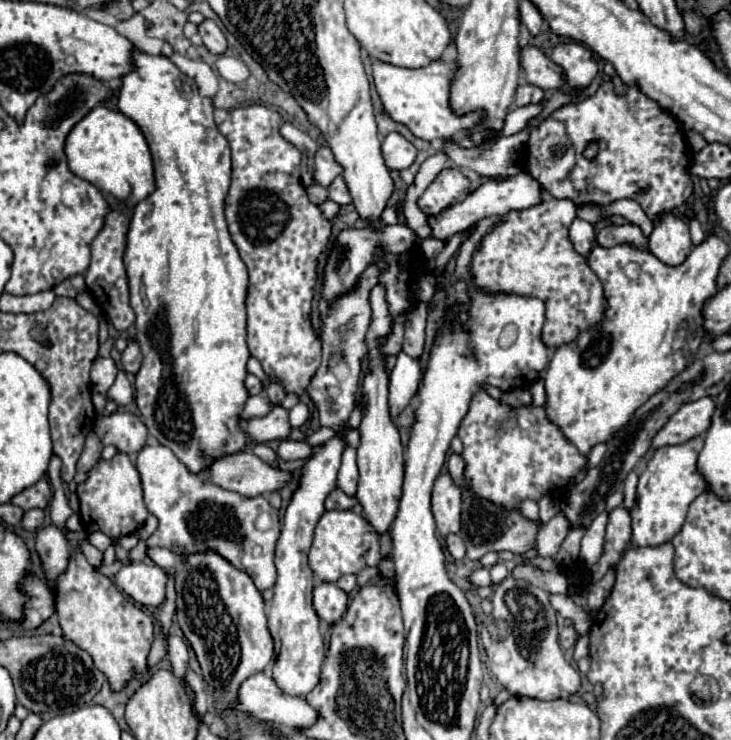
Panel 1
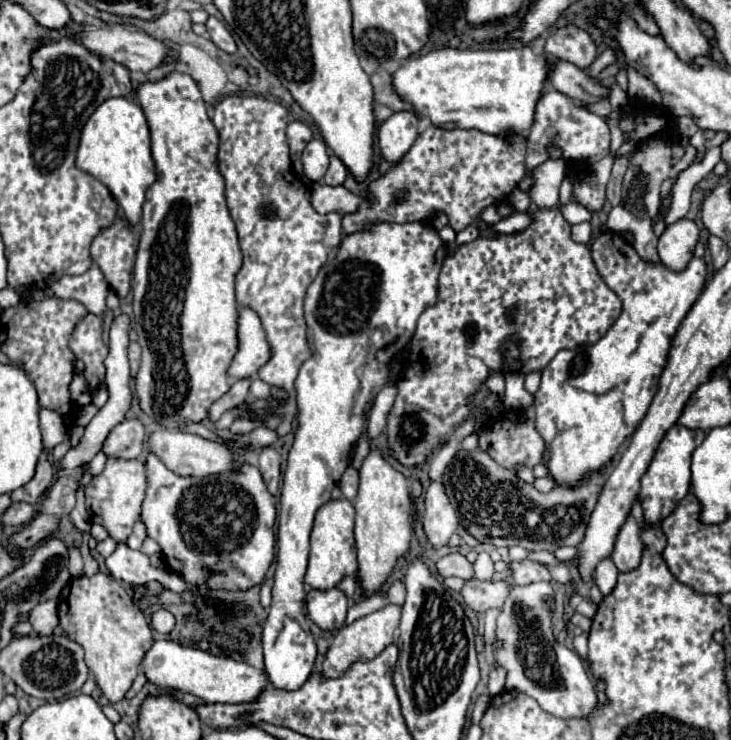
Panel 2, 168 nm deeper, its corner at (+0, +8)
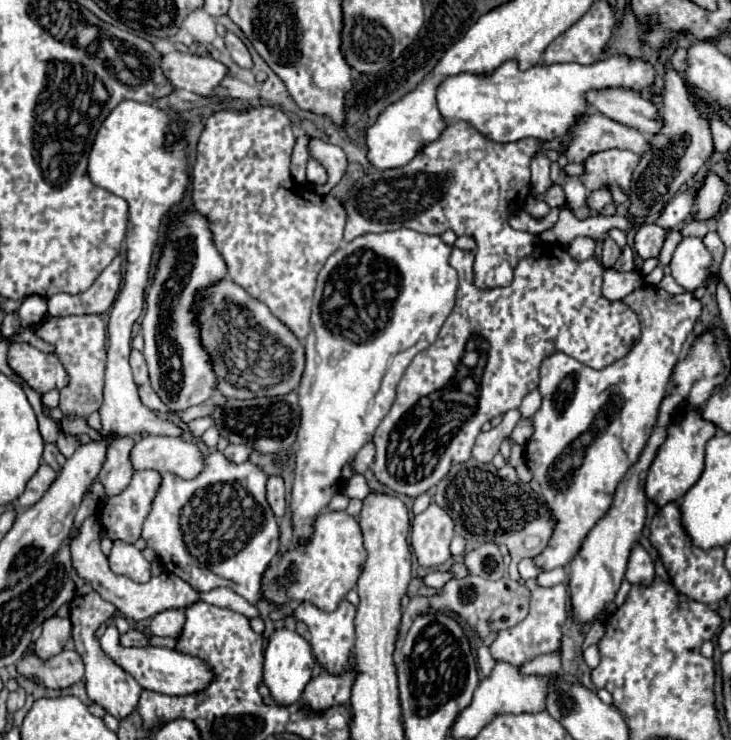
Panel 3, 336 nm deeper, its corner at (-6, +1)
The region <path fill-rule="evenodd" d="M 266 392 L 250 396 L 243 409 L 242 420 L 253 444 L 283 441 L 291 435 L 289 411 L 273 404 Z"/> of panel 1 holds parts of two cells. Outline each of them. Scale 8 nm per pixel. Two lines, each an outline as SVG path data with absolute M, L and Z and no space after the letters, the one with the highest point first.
M261 392L259 395L249 397L243 409L243 423L246 423L250 418L263 417L266 413L269 413L272 403L267 396L266 392Z
M273 404L269 413L248 419L244 426L253 444L267 444L288 439L292 431L289 424L289 411L281 405Z

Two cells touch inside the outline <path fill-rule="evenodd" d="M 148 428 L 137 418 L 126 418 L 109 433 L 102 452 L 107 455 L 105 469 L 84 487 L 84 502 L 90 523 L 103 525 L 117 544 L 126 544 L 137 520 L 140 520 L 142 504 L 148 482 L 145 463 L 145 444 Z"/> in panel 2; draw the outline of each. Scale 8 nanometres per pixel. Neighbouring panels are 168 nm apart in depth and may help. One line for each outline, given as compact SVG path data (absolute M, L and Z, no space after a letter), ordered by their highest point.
M126 418L109 433L102 452L121 460L143 459L148 428L137 418Z
M108 457L102 473L92 477L84 487L84 502L90 523L103 525L117 544L126 544L137 520L140 520L142 504L148 482L143 459L121 460Z

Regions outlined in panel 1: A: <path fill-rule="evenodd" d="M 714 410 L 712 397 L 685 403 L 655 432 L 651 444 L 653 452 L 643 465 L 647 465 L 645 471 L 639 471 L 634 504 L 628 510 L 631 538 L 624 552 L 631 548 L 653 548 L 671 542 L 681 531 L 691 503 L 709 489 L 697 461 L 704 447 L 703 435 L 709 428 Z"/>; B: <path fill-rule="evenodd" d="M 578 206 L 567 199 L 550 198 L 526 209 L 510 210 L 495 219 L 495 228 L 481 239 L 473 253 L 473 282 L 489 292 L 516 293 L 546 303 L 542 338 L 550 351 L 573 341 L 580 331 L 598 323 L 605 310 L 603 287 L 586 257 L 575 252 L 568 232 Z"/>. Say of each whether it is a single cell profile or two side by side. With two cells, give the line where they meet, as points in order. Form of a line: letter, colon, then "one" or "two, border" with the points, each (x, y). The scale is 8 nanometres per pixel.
A: two, border (702, 435), (697, 434), (685, 442), (661, 446), (653, 451)
B: one

